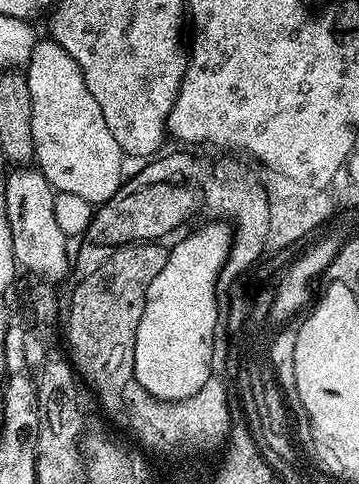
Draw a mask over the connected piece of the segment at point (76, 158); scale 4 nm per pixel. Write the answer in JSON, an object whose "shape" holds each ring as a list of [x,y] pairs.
{"shape":[[[46,37],[32,49],[24,74],[28,81],[28,93],[32,93],[34,157],[42,176],[50,182],[55,192],[77,193],[79,197],[84,197],[84,201],[95,205],[106,203],[124,182],[124,156],[116,137],[112,137],[108,124],[104,122],[104,113],[100,113],[96,97],[92,97],[92,93],[88,93],[88,85],[84,85],[84,73],[80,73],[80,65],[76,65],[76,61],[64,53],[59,43]]]}

